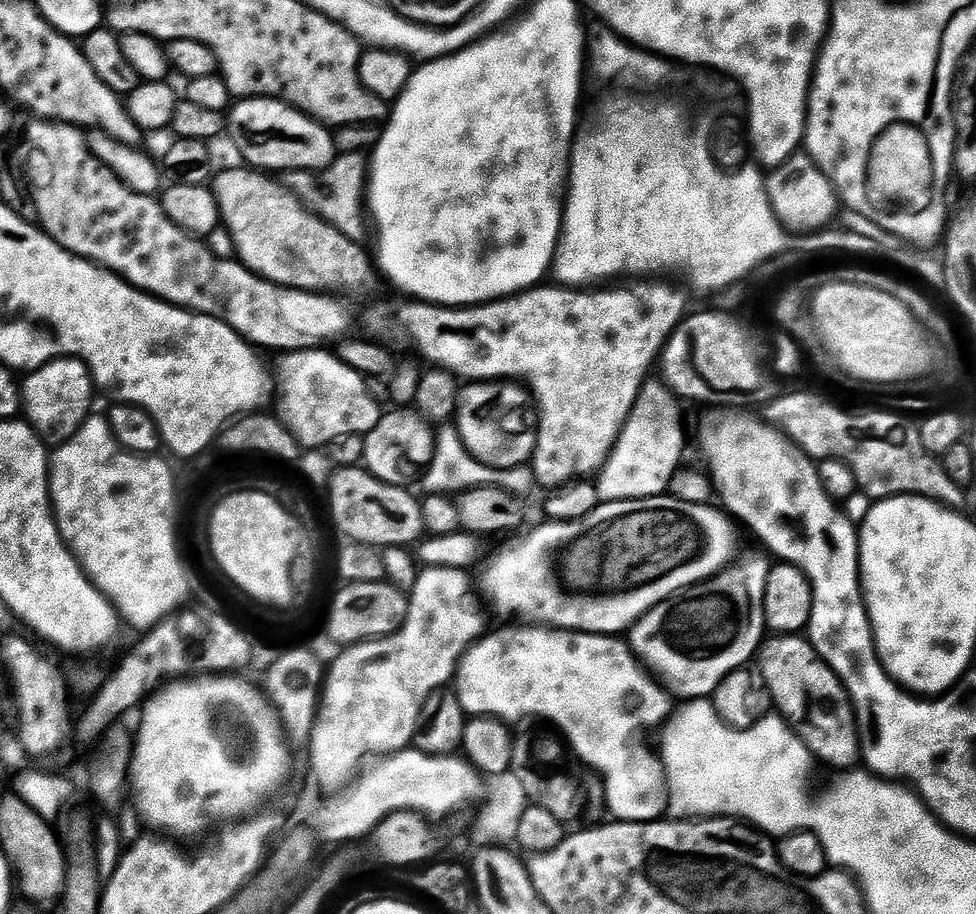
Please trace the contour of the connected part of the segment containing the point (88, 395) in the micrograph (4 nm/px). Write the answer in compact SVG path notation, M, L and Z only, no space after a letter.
M61 358L51 360L49 364L29 371L25 376L28 377L22 380L22 412L27 423L31 424L49 445L64 444L88 421L93 411L92 371L83 360Z

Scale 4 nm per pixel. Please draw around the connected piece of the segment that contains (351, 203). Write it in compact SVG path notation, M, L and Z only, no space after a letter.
M363 153L337 155L332 164L318 173L298 171L285 173L284 184L289 191L295 193L309 211L322 217L346 234L356 243L363 243L366 236L366 191L371 159Z

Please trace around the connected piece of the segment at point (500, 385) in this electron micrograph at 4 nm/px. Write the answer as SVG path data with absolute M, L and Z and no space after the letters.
M489 380L487 382L465 383L460 389L460 401L456 404L455 424L460 442L464 444L474 459L484 463L487 467L519 468L531 461L532 453L536 450L538 412L529 393L516 382Z

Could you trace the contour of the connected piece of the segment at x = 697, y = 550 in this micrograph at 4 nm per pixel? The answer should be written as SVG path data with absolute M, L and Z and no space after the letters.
M671 494L601 503L580 519L545 523L525 540L506 549L485 570L484 588L498 611L517 616L520 619L517 621L531 621L553 630L594 632L610 637L627 633L651 608L693 584L711 580L737 559L737 525L719 507L682 502Z

